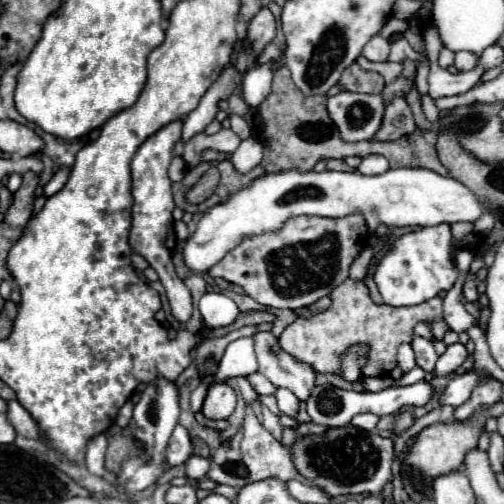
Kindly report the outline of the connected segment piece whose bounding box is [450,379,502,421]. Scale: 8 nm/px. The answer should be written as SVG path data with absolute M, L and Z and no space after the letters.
M482 379L474 387L470 399L464 405L456 407L450 421L466 421L476 413L476 409L482 409L482 405L494 405L498 401L502 401L502 383L496 379Z

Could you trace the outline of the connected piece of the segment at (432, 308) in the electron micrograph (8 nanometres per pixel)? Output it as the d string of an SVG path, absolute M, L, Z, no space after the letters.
M346 279L330 293L332 305L324 311L312 313L310 317L298 317L292 325L284 329L278 337L278 343L286 353L290 353L296 361L306 363L314 369L314 373L332 373L340 375L340 359L348 353L352 345L364 343L366 345L366 365L362 367L364 377L384 377L396 367L396 351L402 343L410 343L414 337L416 323L424 321L432 325L434 337L442 339L448 333L448 325L442 317L442 299L434 297L414 307L390 307L390 305L376 305L370 295L368 287L362 281Z

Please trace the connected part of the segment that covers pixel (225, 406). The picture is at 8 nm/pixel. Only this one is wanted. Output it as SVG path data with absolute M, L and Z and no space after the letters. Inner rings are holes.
M212 383L202 405L202 415L212 421L228 419L236 407L236 393L226 383Z

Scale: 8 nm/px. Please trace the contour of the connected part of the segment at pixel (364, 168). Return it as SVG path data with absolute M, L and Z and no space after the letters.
M366 155L358 167L358 171L362 175L382 175L386 173L390 167L388 167L388 159L382 157L382 155Z

